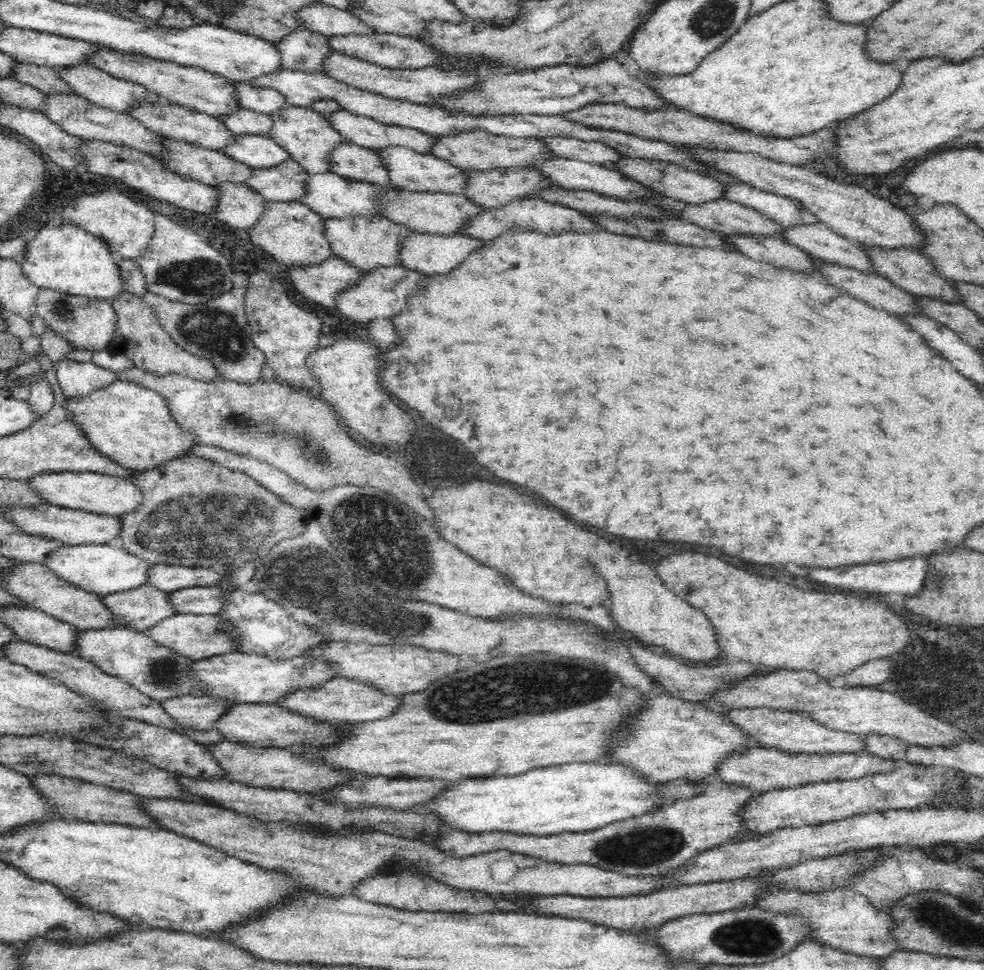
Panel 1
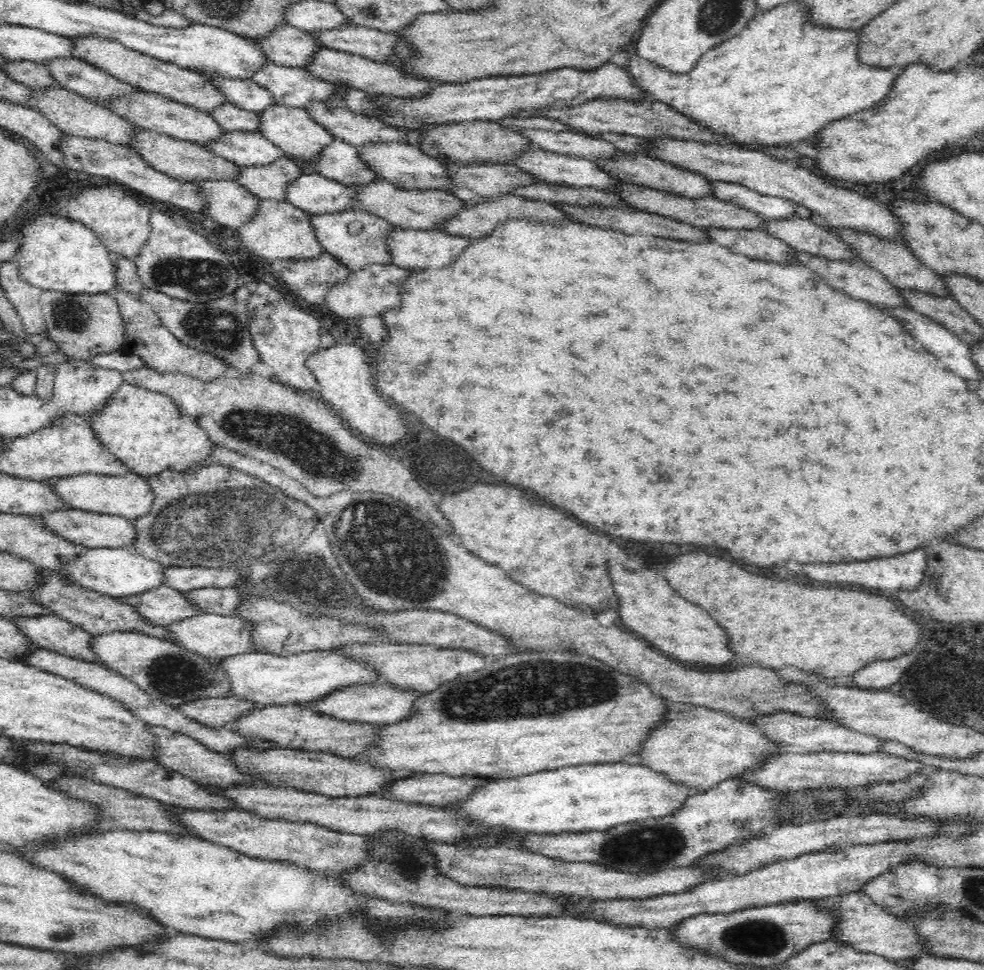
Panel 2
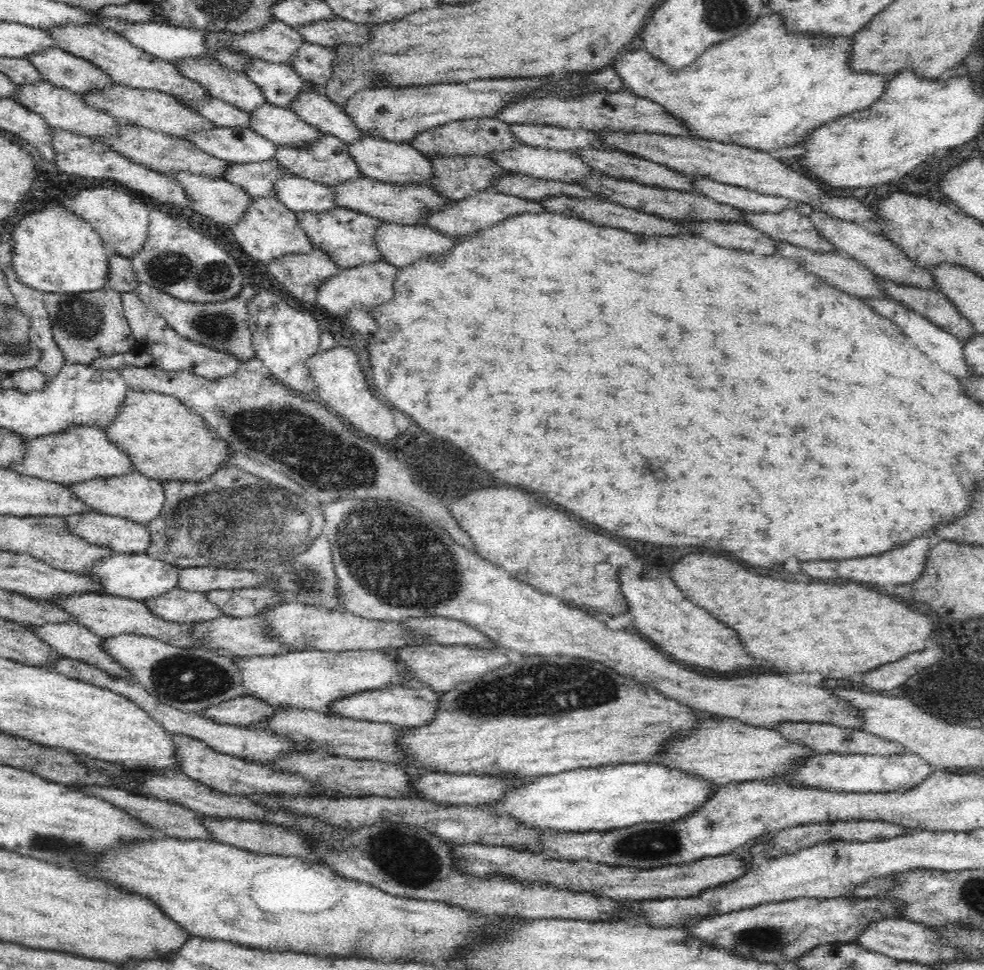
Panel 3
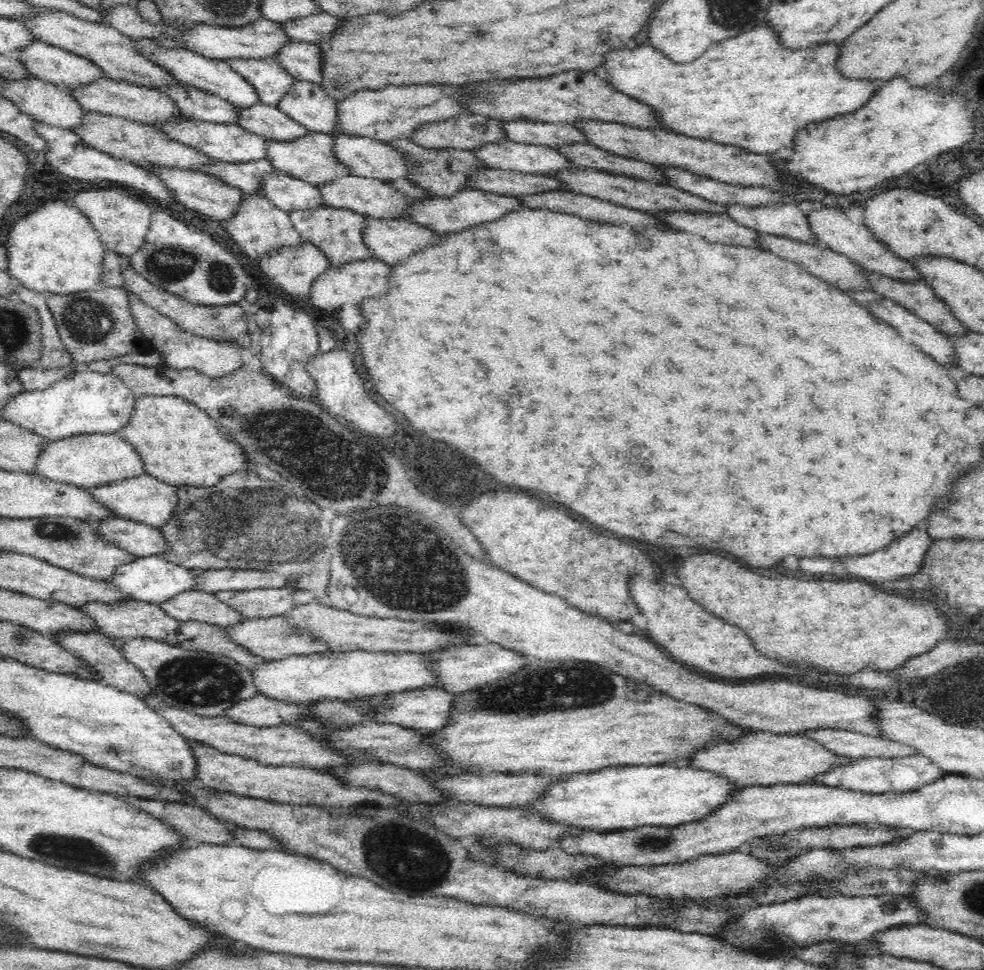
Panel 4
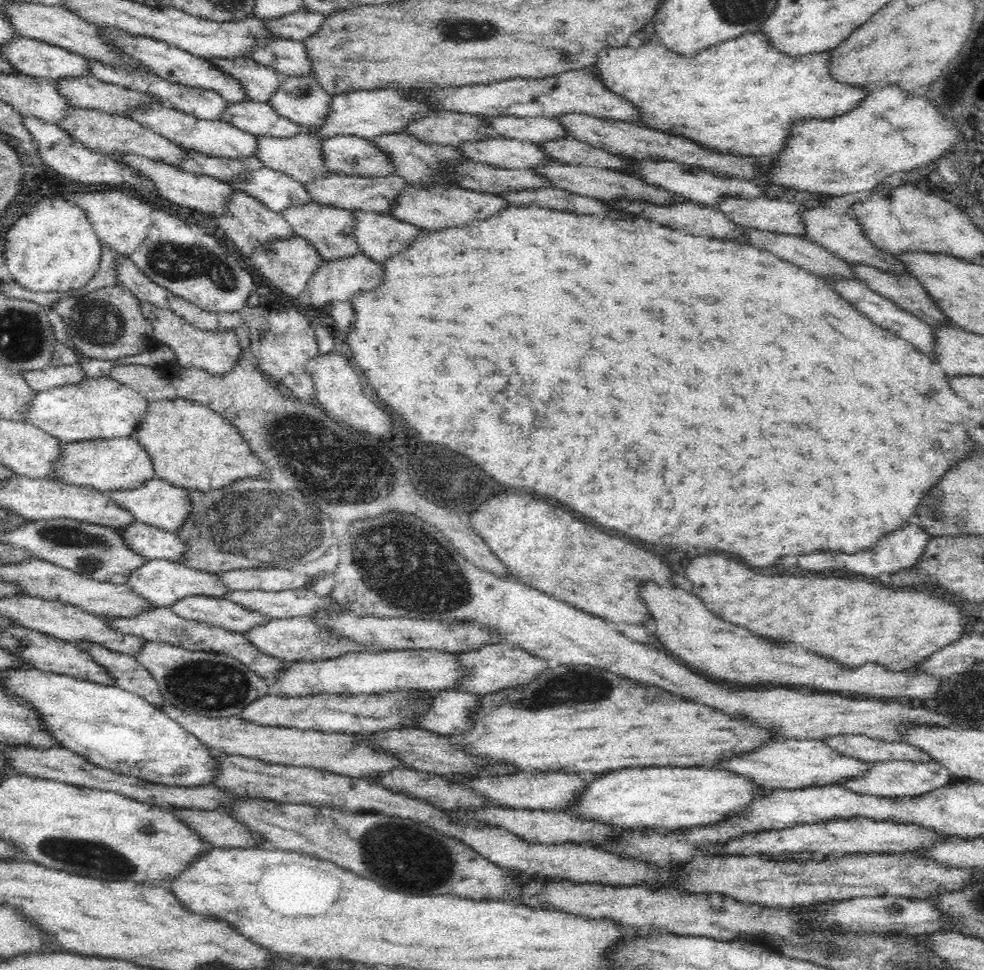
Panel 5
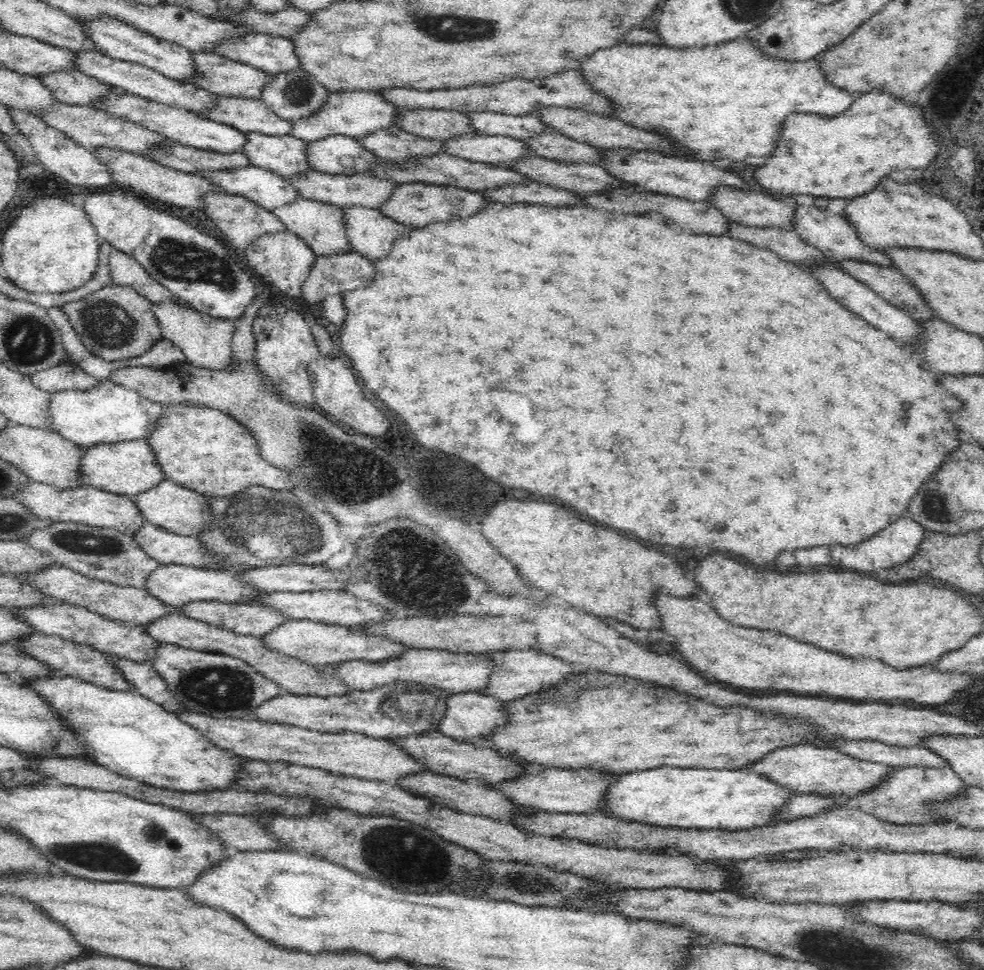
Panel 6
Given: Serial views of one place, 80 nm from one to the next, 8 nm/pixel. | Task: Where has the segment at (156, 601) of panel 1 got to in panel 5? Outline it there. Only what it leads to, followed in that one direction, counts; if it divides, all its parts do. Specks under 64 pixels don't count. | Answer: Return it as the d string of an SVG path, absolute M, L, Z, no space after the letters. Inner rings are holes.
M188 596L170 608L182 618L208 623L243 635L274 620L270 615L244 607L230 599L209 596Z

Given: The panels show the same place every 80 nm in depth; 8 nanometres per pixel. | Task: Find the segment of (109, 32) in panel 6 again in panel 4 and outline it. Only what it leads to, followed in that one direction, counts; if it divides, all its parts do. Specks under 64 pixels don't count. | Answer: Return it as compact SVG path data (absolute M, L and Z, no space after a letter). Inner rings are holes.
M148 38L138 39L133 42L135 49L152 64L165 70L176 81L187 87L194 87L218 95L220 98L231 102L236 108L249 107L257 102L257 96L253 86L250 86L242 75L230 68L224 60L206 58L195 52L190 52L180 47L166 47Z

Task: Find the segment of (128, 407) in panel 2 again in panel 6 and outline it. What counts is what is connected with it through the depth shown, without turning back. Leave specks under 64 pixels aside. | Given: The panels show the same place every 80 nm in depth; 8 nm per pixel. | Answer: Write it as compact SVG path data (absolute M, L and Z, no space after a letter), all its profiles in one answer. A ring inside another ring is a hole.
M168 405L156 431L147 442L168 478L178 485L216 498L230 498L254 486L279 492L294 492L296 488L288 470L280 470L262 457L252 429L220 410Z

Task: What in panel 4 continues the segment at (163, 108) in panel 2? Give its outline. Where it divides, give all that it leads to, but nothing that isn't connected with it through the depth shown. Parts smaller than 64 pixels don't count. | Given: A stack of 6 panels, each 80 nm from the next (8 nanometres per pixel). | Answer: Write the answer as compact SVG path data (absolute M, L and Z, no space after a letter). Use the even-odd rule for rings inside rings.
M100 77L89 83L80 83L79 86L68 88L70 96L78 103L82 110L110 115L113 117L124 117L139 123L153 124L158 121L165 123L176 117L182 116L177 110L173 100L164 92L150 86L140 86L128 82L106 79Z

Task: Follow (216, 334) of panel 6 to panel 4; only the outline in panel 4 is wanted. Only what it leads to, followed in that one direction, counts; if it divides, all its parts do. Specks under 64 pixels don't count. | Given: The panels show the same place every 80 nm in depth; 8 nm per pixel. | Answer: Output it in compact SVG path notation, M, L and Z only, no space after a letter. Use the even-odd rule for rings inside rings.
M130 293L130 307L138 321L138 329L142 331L142 338L149 340L156 351L164 355L162 364L168 367L176 367L177 370L194 369L210 378L221 378L231 374L243 365L245 341L238 339L216 339L196 335L180 327L176 320L157 311L154 307L142 302L134 294Z

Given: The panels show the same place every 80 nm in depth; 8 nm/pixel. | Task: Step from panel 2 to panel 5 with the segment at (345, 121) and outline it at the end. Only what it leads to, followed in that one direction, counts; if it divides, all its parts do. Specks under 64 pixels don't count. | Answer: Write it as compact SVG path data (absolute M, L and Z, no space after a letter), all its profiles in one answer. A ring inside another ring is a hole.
M292 75L279 82L269 103L280 116L311 127L321 125L332 97L313 75Z

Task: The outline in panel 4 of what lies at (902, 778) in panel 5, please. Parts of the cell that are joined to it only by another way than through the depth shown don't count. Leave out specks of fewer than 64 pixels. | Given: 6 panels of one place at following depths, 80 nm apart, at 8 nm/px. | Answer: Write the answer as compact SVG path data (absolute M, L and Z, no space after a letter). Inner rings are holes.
M916 754L904 758L851 758L850 764L834 768L832 772L816 778L814 783L826 786L844 787L857 793L908 793L920 790L947 774L927 756Z

